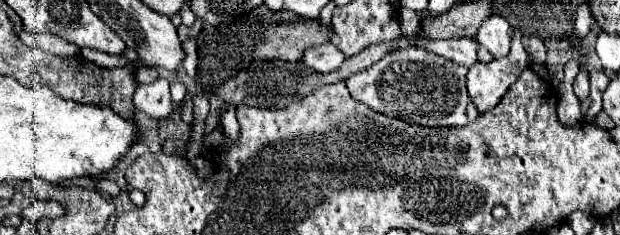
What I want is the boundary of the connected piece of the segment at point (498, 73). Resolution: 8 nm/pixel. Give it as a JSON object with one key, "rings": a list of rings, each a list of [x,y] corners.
{"rings":[[[516,26],[512,38],[512,50],[508,56],[498,58],[490,64],[476,62],[474,66],[470,66],[468,94],[480,114],[494,108],[502,100],[506,90],[516,82],[520,72],[528,66],[526,50],[520,42],[520,36],[522,30]]]}

